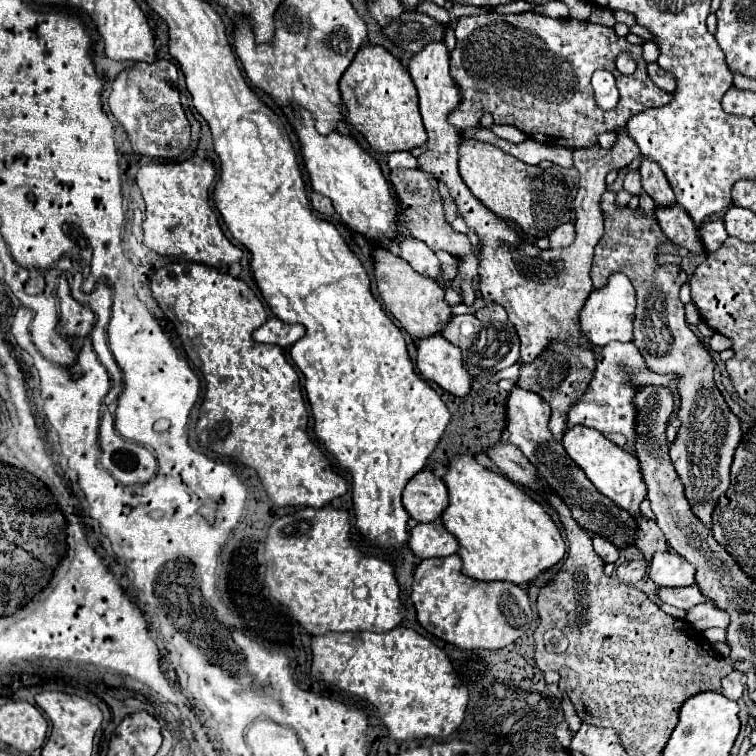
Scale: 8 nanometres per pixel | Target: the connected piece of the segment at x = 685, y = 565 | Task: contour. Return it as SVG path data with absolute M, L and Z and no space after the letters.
M657 552L647 576L657 588L685 588L695 584L695 566L677 552Z

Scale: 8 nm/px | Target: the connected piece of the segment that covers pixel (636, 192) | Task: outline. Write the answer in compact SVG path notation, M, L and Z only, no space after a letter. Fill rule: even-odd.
M637 170L627 174L623 188L625 188L631 196L635 196L635 198L639 198L639 196L643 194L643 188L641 188L641 176L639 176L639 172L637 172Z

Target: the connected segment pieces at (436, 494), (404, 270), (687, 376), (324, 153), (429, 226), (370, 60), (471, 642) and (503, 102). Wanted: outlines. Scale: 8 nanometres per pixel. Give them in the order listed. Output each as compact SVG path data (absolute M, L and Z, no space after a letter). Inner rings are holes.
M431 470L417 472L403 490L403 506L417 522L433 522L447 508L447 488Z
M375 248L373 260L379 298L383 300L387 312L391 312L399 320L399 324L411 334L411 338L423 338L441 332L443 324L451 320L451 306L443 302L445 290L433 278L415 272L405 260L391 254L387 248Z
M605 192L601 200L605 212L605 234L595 246L591 280L595 288L601 288L613 272L623 272L637 292L635 312L635 346L641 350L647 366L663 376L673 376L677 392L681 396L679 430L677 438L669 446L669 456L679 480L685 486L685 496L693 514L707 526L713 526L713 510L719 496L729 488L729 470L733 452L741 442L741 420L729 410L725 398L713 380L713 358L709 348L697 338L697 334L685 322L685 310L679 300L679 288L687 282L687 274L681 266L665 264L657 266L657 244L665 242L653 214L641 214L639 210L615 208L615 194Z
M293 108L293 126L295 134L303 146L303 160L309 172L311 188L333 202L335 212L341 220L355 232L377 240L377 238L395 238L397 230L397 202L389 190L389 184L377 164L377 160L367 154L359 142L339 130L329 134L319 134L311 114L303 108Z
M407 168L407 170L393 170L389 180L393 184L393 190L395 190L399 208L401 208L403 224L411 230L411 234L415 238L423 240L429 248L433 248L433 252L445 250L457 260L463 260L467 254L473 252L473 244L469 242L469 238L465 234L453 230L451 224L445 220L443 200L437 190L437 182L435 182L433 174L423 172L419 168Z
M365 44L339 80L345 116L369 142L375 152L413 150L427 142L427 132L417 106L417 88L405 66L383 46Z
M459 554L421 560L415 568L410 598L415 604L417 618L427 632L467 650L505 648L521 638L533 622L531 600L523 586L467 578L461 572Z
M525 12L525 14L479 14L479 16L461 16L455 24L457 44L451 52L451 76L461 90L459 106L449 114L447 122L455 128L469 128L477 126L483 112L489 112L495 124L511 124L525 132L531 140L551 146L563 146L571 150L579 148L593 148L599 146L597 136L603 132L615 132L627 124L627 120L635 112L643 112L647 108L657 108L669 104L671 94L655 86L647 74L647 62L643 60L641 46L629 44L625 38L617 38L613 28L571 20L571 18L547 18L541 14ZM621 52L629 52L637 62L635 76L623 76L615 60ZM599 68L609 70L617 78L617 88L621 92L621 102L615 110L603 112L595 108L591 96L591 74Z

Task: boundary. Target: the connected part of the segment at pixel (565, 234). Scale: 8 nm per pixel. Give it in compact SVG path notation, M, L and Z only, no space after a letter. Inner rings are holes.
M565 222L565 224L559 224L551 236L551 248L563 248L563 246L569 246L573 240L575 240L575 224L573 222Z

